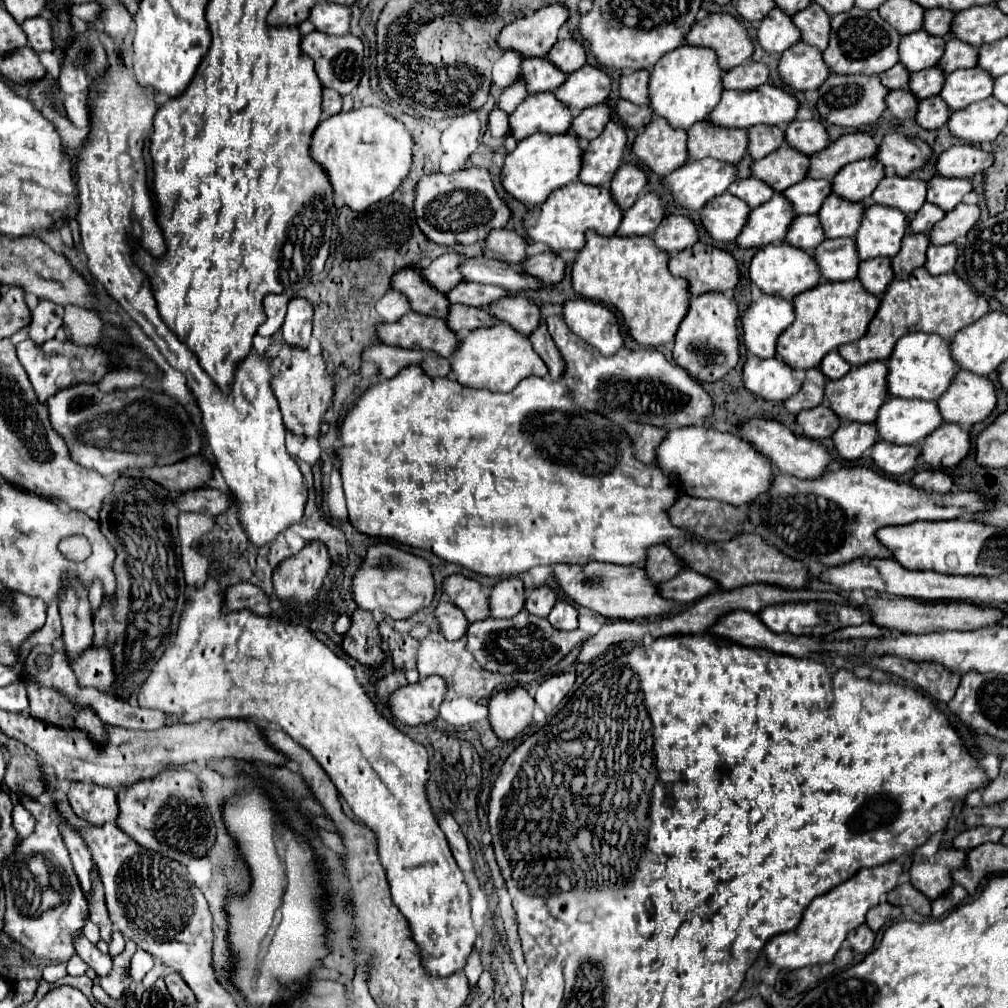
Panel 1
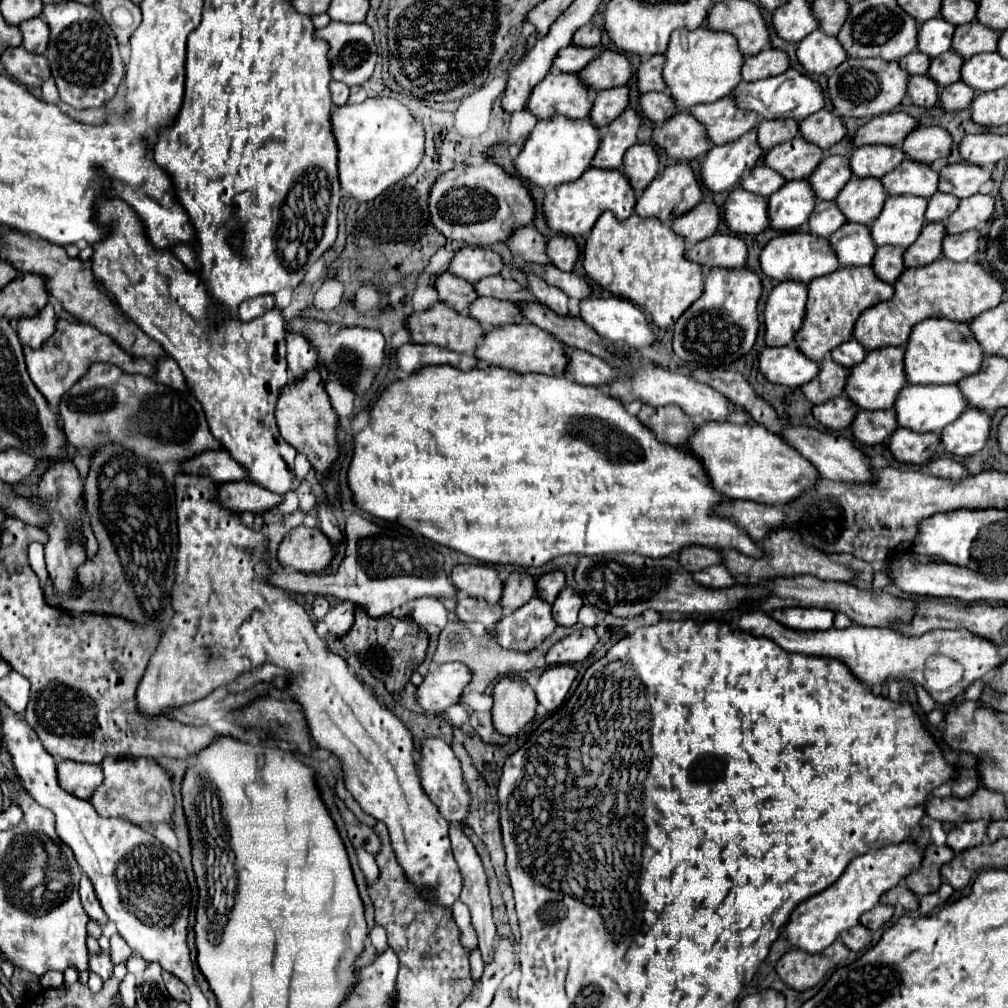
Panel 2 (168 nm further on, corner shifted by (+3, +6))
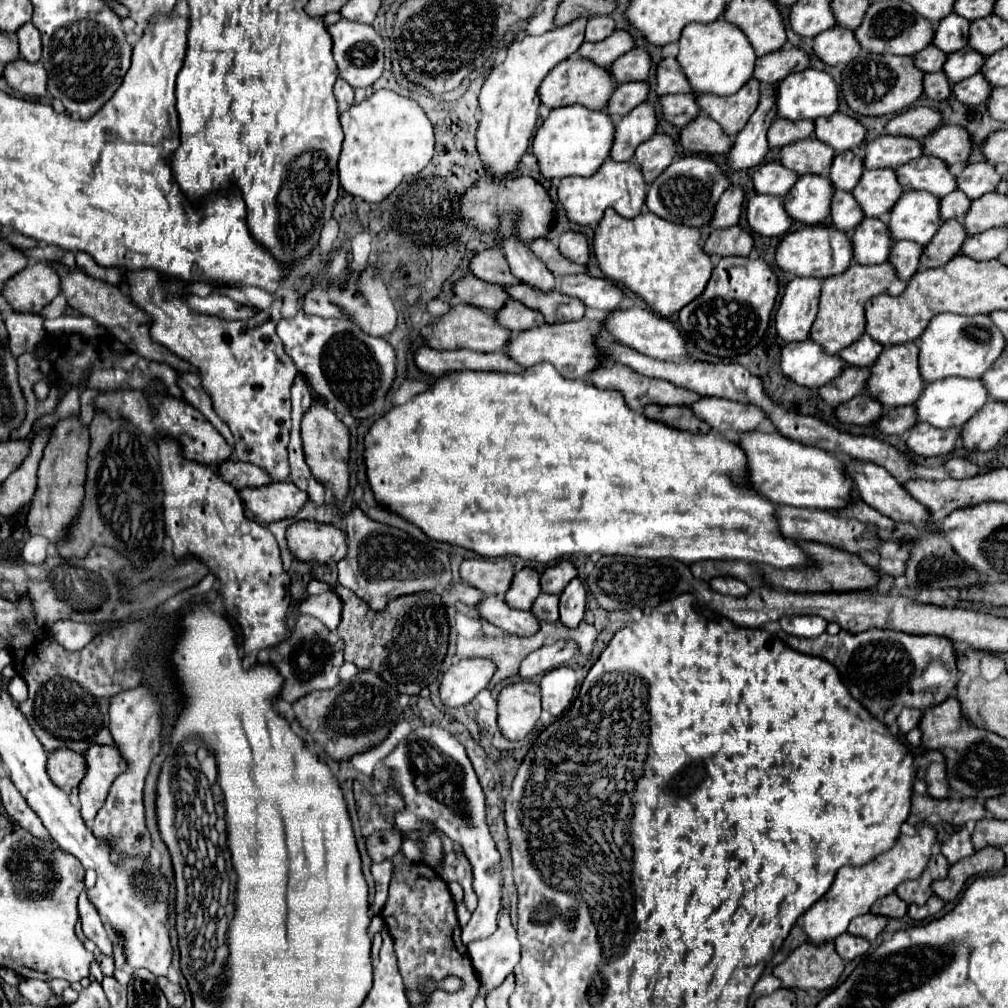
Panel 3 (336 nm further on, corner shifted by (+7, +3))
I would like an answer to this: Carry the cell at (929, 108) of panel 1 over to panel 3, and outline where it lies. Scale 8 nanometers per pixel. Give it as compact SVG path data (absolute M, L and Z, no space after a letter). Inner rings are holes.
M979 73L953 85L953 97L959 103L967 103L967 105L981 105L981 103L985 103L987 91L991 91L991 87L987 87L987 81Z

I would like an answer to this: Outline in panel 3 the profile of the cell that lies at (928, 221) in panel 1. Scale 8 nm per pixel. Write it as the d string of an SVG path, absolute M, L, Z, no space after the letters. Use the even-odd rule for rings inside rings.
M953 191L951 195L945 195L941 199L941 219L947 221L947 219L961 219L967 211L967 207L971 205L971 199L967 199L967 195L963 195L961 191Z

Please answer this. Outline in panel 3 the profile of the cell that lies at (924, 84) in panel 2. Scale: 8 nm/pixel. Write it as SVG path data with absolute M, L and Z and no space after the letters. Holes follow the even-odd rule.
M943 71L937 73L925 73L923 75L923 91L933 101L943 101L951 97L951 83L947 83L947 77Z

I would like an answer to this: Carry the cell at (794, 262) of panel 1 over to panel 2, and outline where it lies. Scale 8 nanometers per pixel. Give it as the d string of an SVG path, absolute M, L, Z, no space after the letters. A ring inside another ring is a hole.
M789 232L773 238L761 252L761 270L775 280L795 280L809 284L813 278L831 274L839 268L839 260L827 238L813 236L809 232Z

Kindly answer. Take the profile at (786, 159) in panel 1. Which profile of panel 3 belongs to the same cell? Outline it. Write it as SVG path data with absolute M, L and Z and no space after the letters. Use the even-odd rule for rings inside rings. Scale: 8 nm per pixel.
M813 137L785 145L779 153L781 165L795 171L797 175L825 175L833 157L835 151Z

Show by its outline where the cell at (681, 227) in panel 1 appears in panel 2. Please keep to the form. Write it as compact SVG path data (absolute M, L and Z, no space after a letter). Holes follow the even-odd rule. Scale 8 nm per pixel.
M705 200L685 216L679 216L671 224L671 228L677 234L681 234L687 240L687 244L695 244L713 236L719 228L719 222L721 222L719 206L713 200Z

